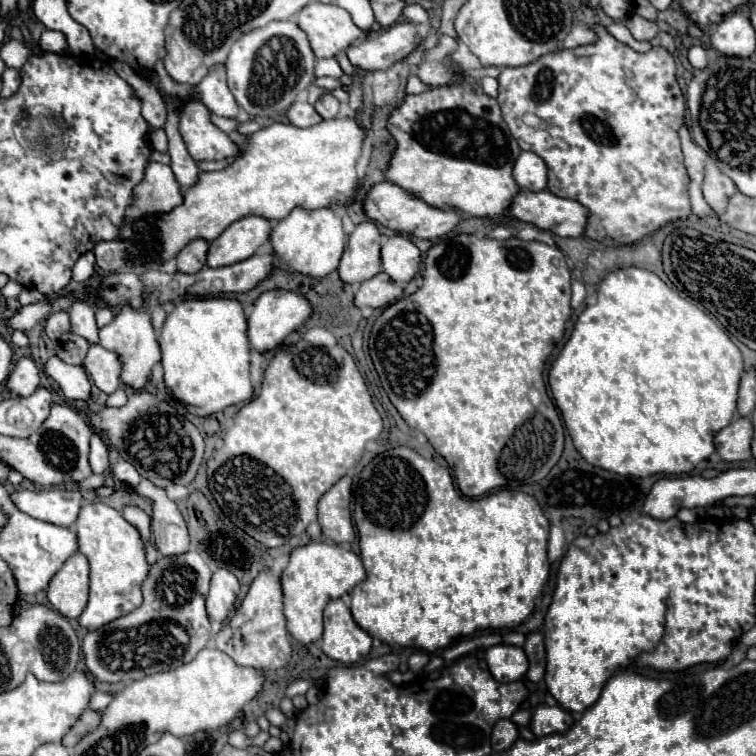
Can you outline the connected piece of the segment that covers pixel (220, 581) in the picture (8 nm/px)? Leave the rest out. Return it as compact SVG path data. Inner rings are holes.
M218 569L214 575L212 575L212 581L210 581L210 595L206 597L206 613L208 613L208 619L210 621L226 621L232 607L234 607L234 601L240 593L240 583L238 579L228 573L226 569Z

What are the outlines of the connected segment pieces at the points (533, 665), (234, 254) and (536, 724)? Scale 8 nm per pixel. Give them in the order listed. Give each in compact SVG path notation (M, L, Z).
M532 631L532 633L526 637L524 651L526 651L528 661L530 661L530 669L528 669L526 677L528 677L530 681L540 681L540 679L544 677L544 671L546 671L544 639L542 639L542 633L540 633L540 631Z
M242 217L208 245L208 267L226 267L244 261L270 237L270 221L264 217Z
M542 705L534 711L530 729L536 737L546 737L546 735L552 735L552 733L568 731L572 725L574 725L574 717L568 711L564 711L560 707Z

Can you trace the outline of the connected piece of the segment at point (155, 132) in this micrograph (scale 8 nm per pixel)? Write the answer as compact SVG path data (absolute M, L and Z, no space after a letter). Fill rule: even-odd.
M152 129L150 131L150 143L156 151L166 151L168 149L168 137L164 129Z

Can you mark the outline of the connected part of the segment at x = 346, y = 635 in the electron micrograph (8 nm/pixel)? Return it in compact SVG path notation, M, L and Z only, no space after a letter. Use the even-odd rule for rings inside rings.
M330 601L324 609L322 651L336 661L358 663L368 657L370 649L372 637L356 625L344 601Z

